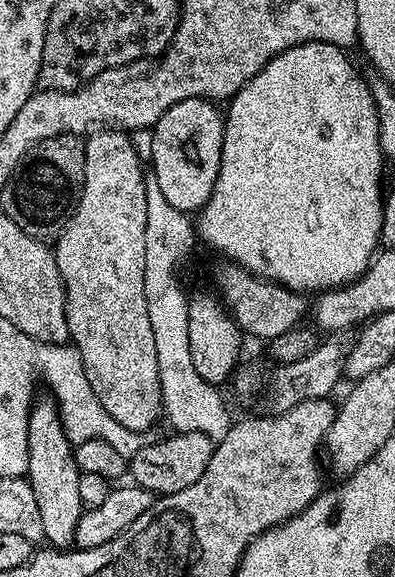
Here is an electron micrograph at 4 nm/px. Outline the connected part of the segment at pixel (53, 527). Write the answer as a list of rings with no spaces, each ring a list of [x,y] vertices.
[[[36,397],[31,403],[31,415],[27,424],[29,466],[25,477],[33,488],[33,496],[37,496],[37,509],[41,511],[46,541],[52,547],[67,548],[74,543],[77,520],[84,511],[81,491],[77,485],[81,471],[75,459],[73,443],[67,439],[59,415],[59,405],[55,403],[54,397],[46,397]]]

